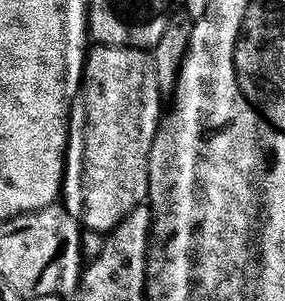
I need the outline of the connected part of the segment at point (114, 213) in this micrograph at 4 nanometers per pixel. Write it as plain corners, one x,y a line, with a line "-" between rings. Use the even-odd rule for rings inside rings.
97,44
88,49
85,57
85,69
81,75
81,89
75,94
73,105
69,111
69,133
67,134
67,146
65,147
65,173
61,179
61,191
59,193
65,209
75,217
82,229
90,228
102,234
110,232
116,224
123,222
123,218
127,218
127,214
131,214
131,210
135,210
135,206
146,203
149,195
149,155
151,154
151,142
155,142
155,134
161,124
161,117
163,115
161,99
163,99
163,93
159,86
159,78
155,74
155,62
152,55
146,49
111,46
110,44

